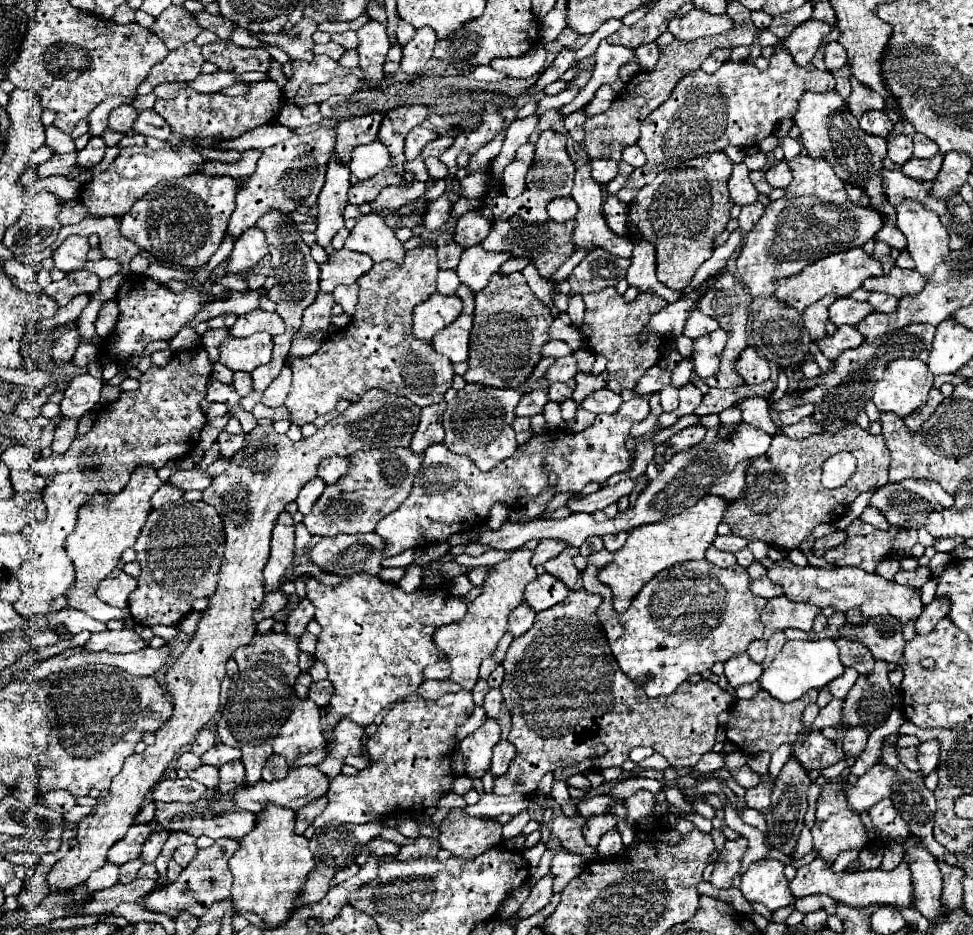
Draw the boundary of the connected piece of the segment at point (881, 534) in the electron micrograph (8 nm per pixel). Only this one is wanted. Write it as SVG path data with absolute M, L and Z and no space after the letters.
M859 517L851 521L847 531L847 541L823 555L823 559L833 567L853 565L865 569L867 573L875 573L881 559L891 553L891 543L901 533L903 527L893 525L887 531L875 529L873 525L863 523Z

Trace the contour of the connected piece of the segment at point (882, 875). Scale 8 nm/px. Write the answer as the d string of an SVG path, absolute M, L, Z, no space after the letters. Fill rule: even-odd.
M815 859L809 865L803 865L797 869L797 875L793 881L789 881L789 889L795 899L825 893L831 899L845 903L849 907L865 907L871 903L883 903L883 905L897 905L897 907L911 907L913 903L913 887L911 887L911 871L907 861L901 861L899 867L893 871L859 871L859 873L835 873L829 863Z

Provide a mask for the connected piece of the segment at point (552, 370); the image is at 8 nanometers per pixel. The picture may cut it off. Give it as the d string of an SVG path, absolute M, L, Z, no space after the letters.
M573 355L569 357L563 357L563 359L557 359L547 371L545 371L545 379L549 383L555 383L555 381L569 381L575 377L575 363L573 363Z

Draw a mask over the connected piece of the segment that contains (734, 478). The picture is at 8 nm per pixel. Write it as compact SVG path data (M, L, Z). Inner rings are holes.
M743 461L743 465L737 465L733 469L733 473L719 485L715 485L709 493L711 495L719 495L719 497L725 497L729 501L735 501L739 497L739 493L743 491L743 485L745 485L745 471L747 471L747 465L751 461Z

